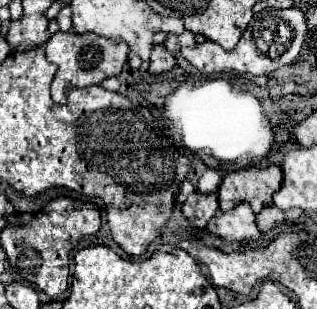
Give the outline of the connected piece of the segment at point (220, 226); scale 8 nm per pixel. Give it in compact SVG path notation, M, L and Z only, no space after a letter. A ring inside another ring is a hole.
M245 202L229 210L229 214L217 212L207 230L225 242L255 242L261 238L255 214L251 206L245 206Z

